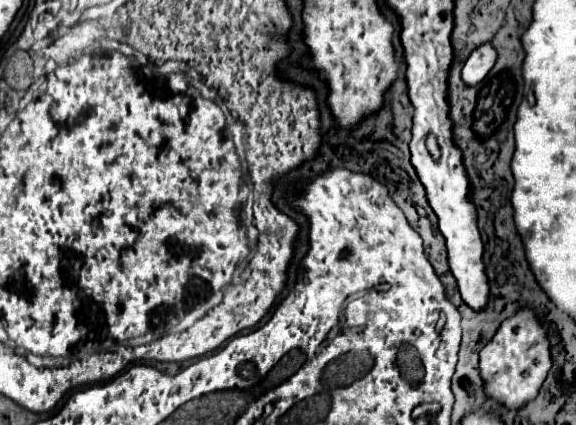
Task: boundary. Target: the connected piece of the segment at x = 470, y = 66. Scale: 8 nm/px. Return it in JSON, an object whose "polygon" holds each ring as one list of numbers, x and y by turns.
{"polygon":[[491,44,475,48,463,66,463,82,467,86,479,84,489,74,495,60,497,60,497,50]]}

